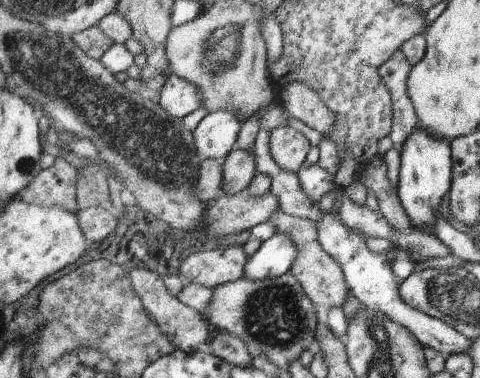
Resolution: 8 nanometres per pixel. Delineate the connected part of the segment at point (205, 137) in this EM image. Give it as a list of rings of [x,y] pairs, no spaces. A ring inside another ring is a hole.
[[[210,112],[193,133],[198,157],[202,160],[225,158],[235,149],[241,130],[241,119],[236,112]]]

